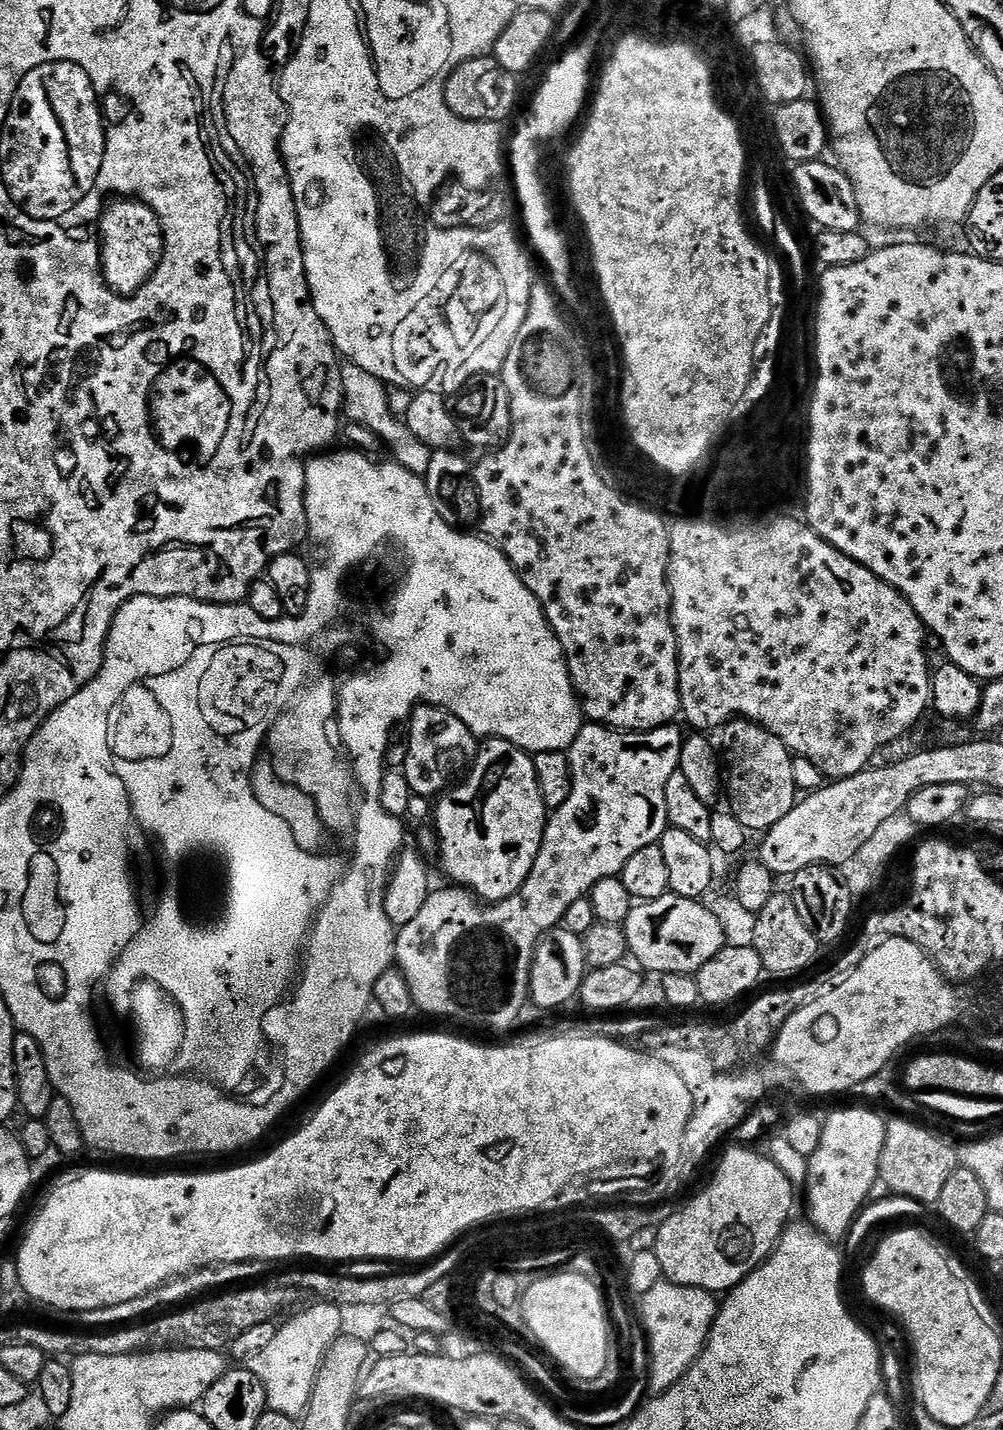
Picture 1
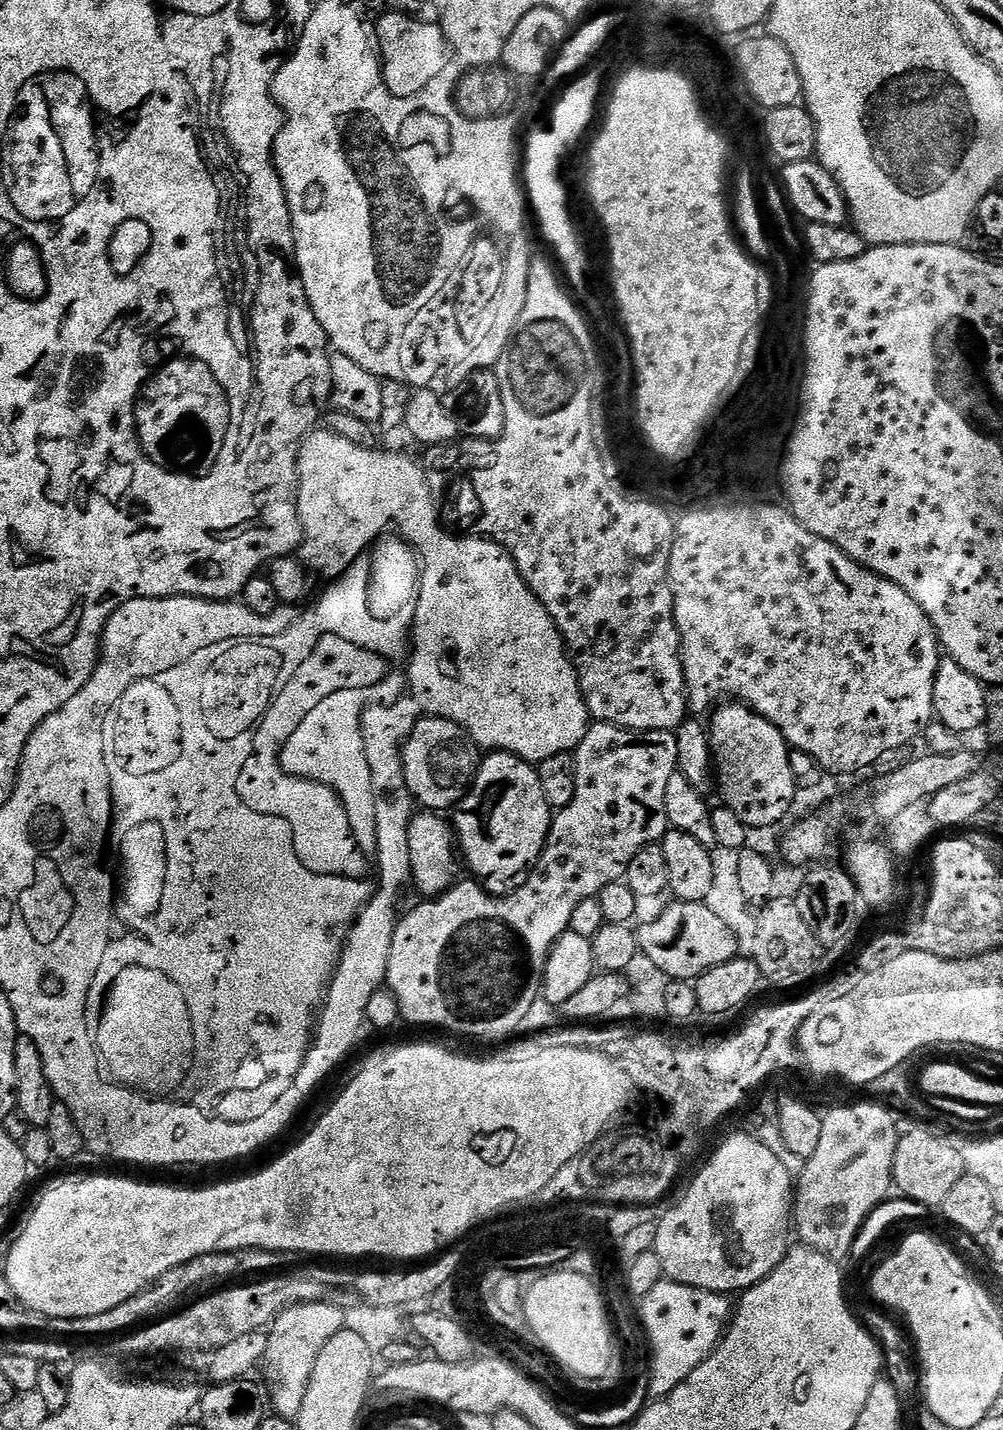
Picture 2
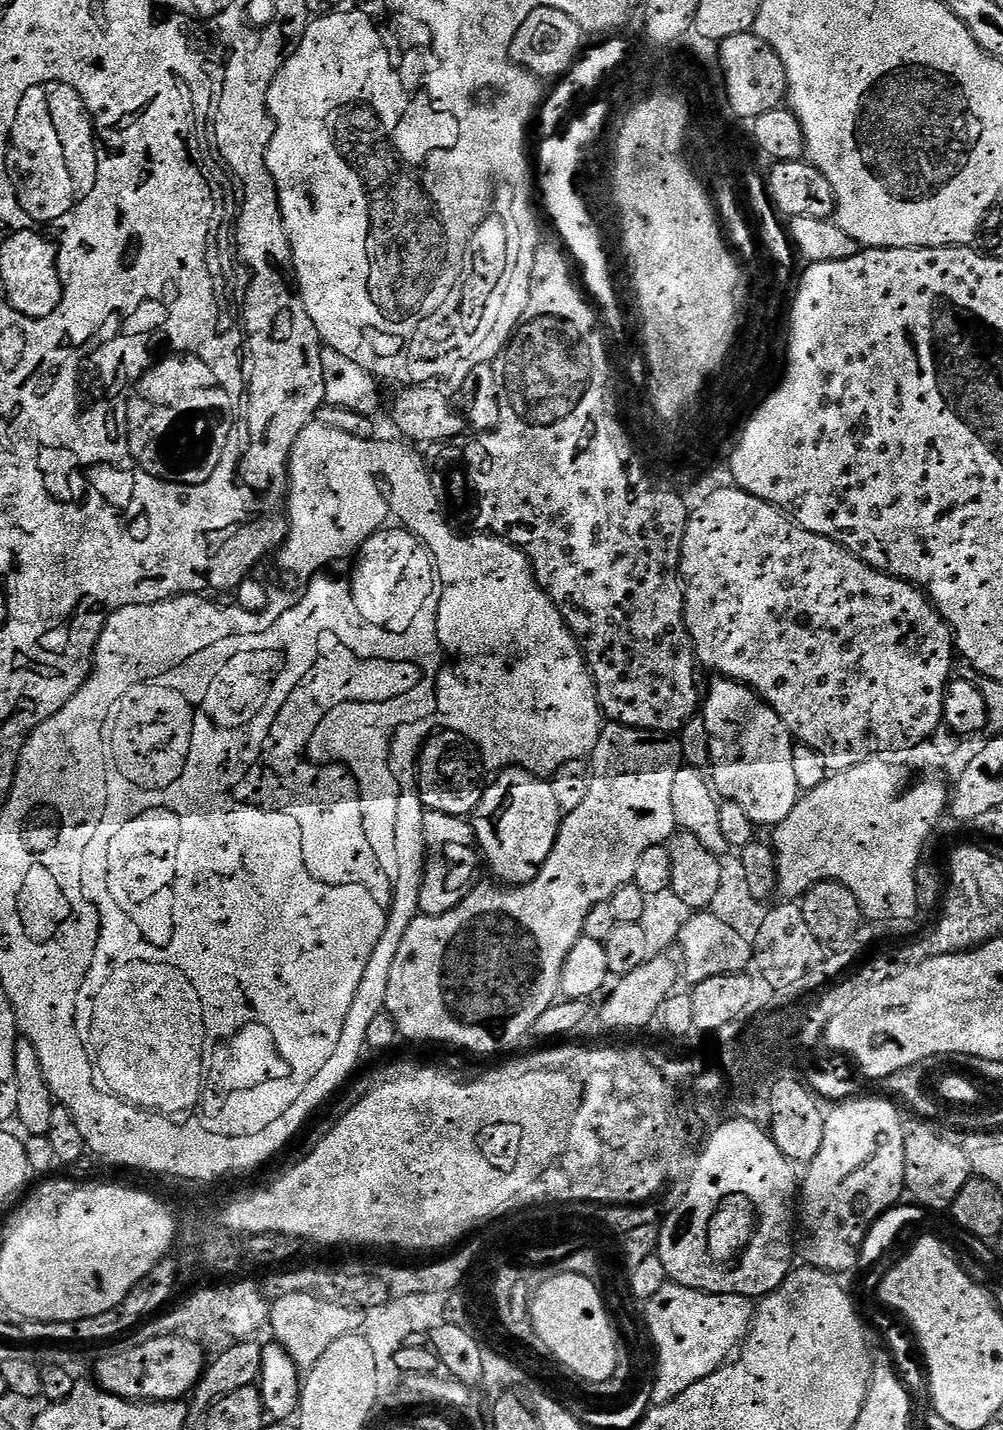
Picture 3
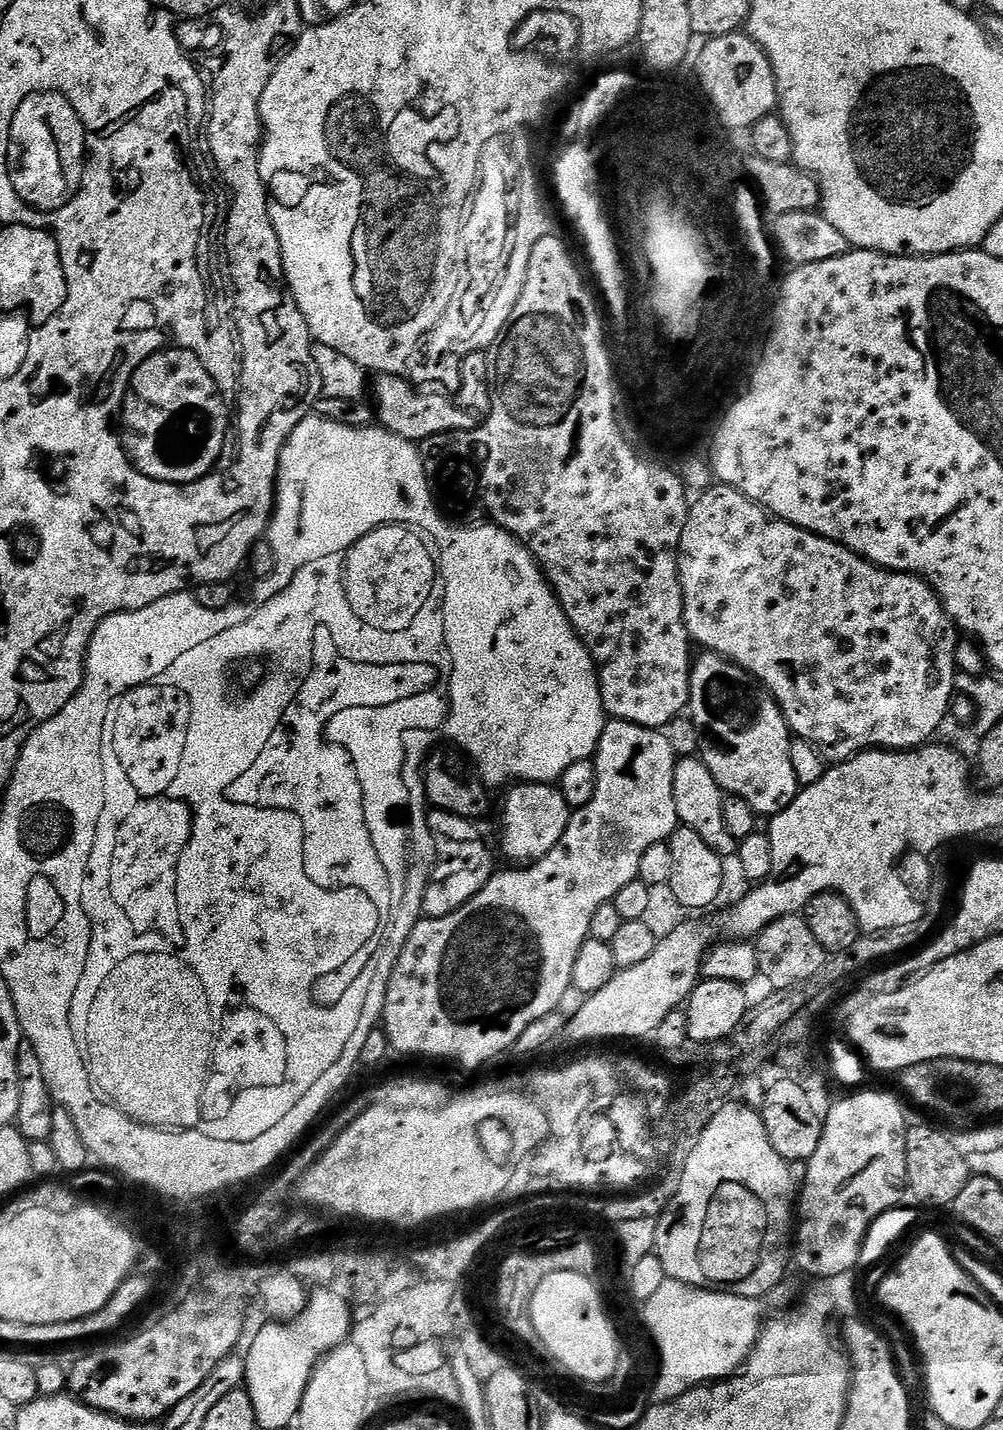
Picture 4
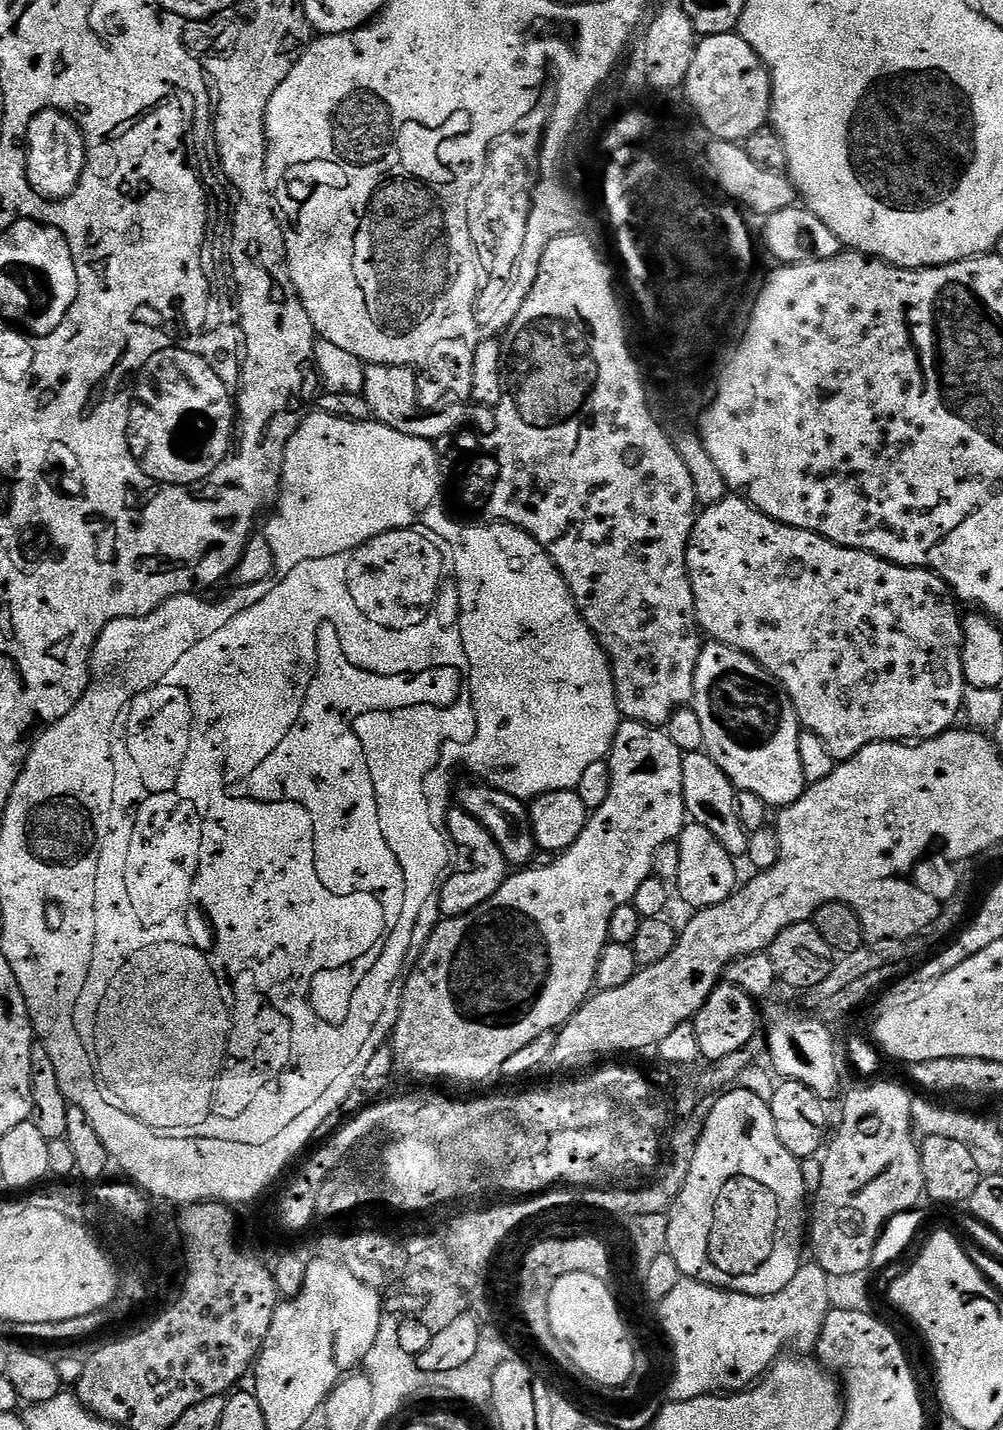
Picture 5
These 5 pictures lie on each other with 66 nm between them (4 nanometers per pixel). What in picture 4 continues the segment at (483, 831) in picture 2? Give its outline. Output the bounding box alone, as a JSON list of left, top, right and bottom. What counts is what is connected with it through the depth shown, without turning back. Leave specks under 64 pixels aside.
[500,783,573,860]

